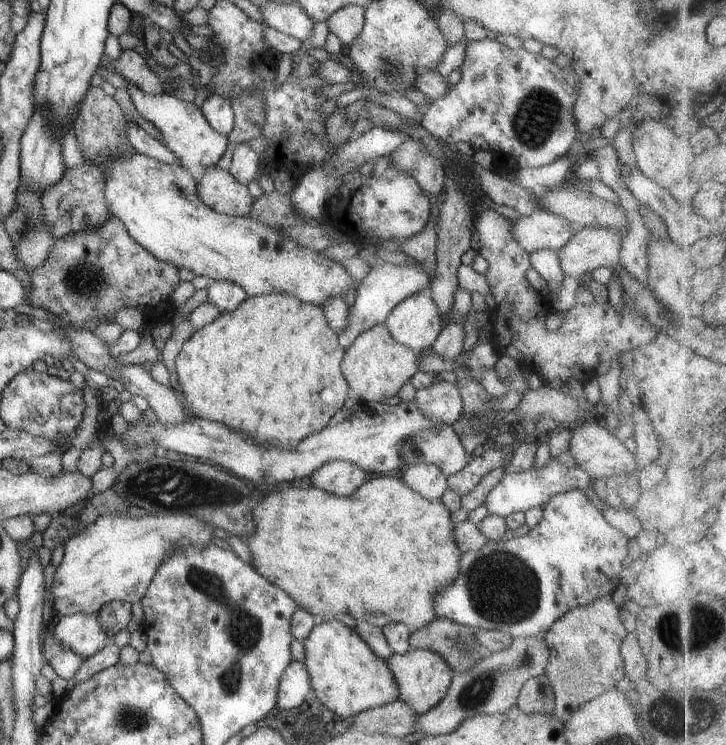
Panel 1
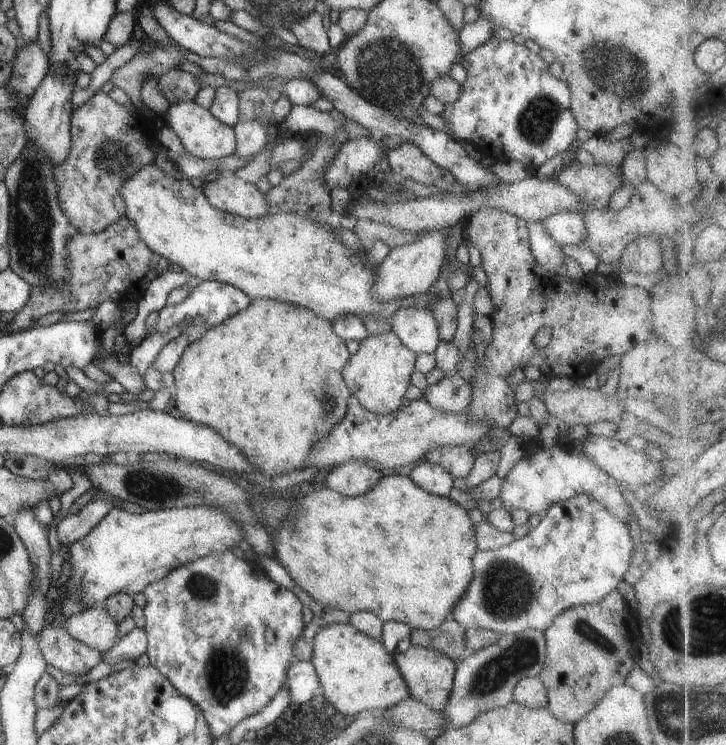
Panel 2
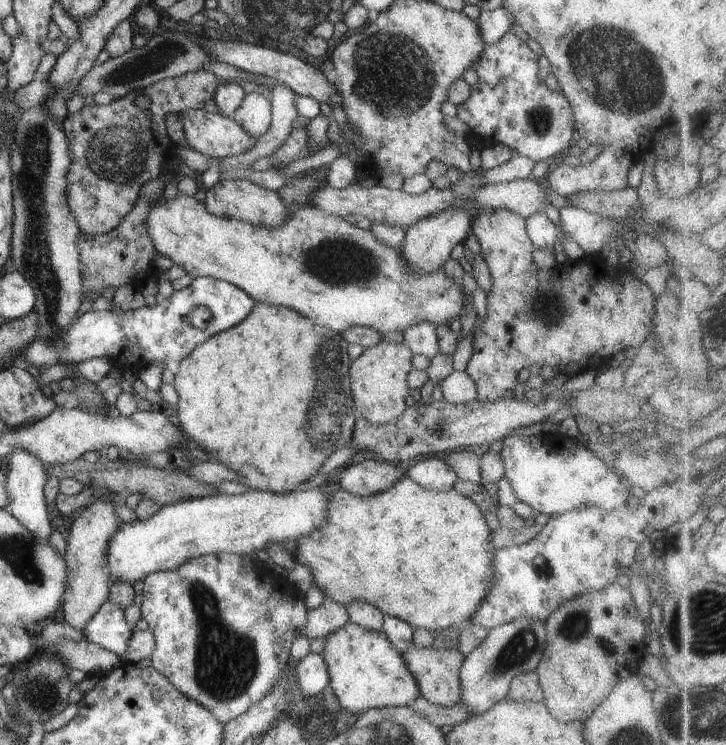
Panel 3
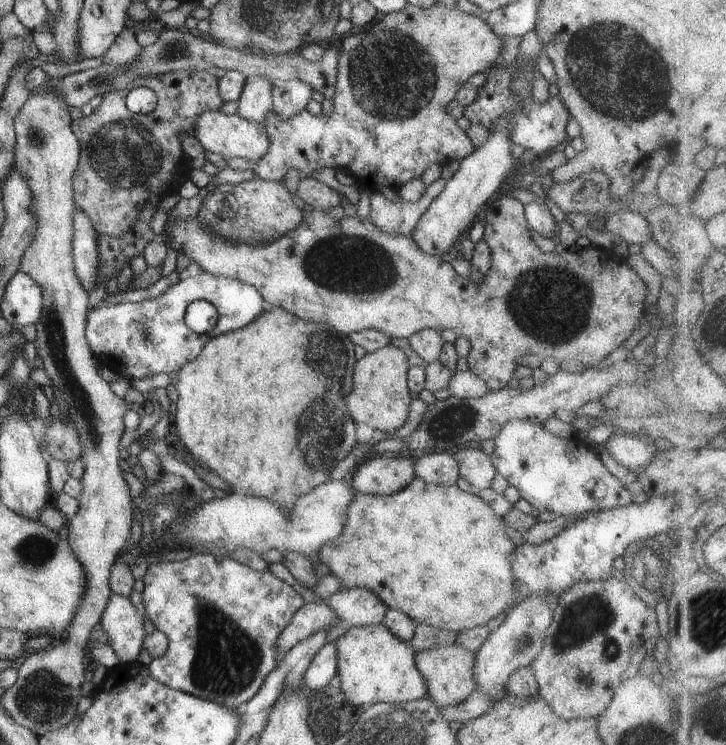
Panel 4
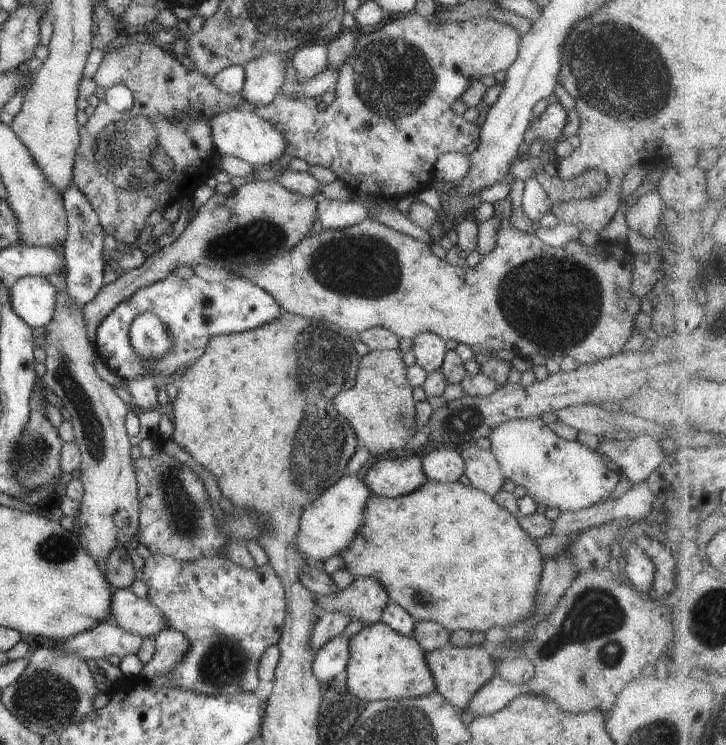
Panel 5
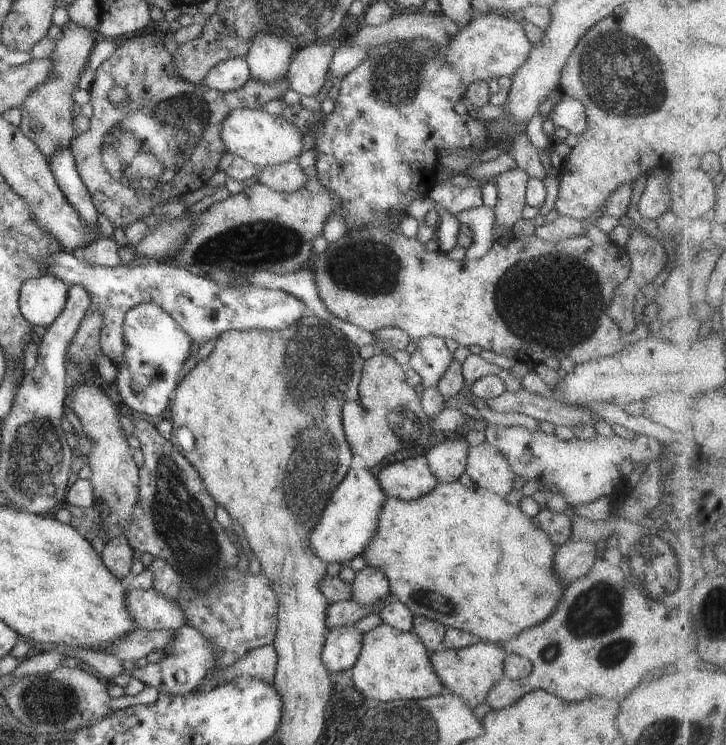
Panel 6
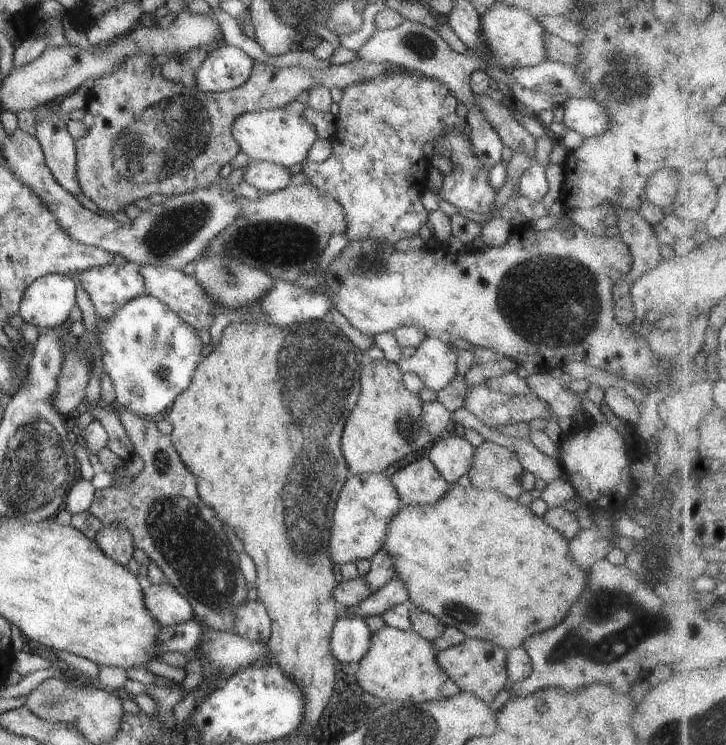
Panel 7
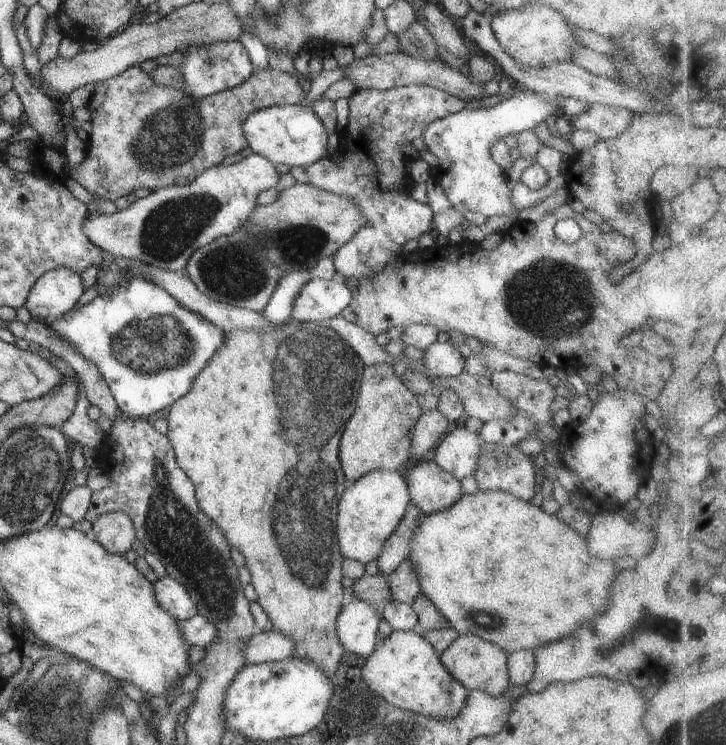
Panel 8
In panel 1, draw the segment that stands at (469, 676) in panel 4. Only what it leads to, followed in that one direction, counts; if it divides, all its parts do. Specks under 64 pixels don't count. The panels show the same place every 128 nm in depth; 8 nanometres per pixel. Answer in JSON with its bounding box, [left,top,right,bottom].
[386,649,453,715]

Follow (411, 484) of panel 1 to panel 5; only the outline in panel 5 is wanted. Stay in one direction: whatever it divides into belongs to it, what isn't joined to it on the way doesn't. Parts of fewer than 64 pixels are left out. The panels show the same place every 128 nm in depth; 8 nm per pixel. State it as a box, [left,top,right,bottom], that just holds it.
[421,446,464,483]

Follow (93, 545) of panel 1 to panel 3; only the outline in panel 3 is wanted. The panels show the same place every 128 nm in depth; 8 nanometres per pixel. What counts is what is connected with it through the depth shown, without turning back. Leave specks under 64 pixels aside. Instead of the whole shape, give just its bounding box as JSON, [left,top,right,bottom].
[105,487,329,584]

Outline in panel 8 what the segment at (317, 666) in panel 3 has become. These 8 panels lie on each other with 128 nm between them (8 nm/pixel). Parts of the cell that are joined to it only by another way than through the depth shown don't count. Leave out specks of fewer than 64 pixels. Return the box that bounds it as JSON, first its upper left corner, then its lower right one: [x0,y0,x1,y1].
[335,599,381,658]

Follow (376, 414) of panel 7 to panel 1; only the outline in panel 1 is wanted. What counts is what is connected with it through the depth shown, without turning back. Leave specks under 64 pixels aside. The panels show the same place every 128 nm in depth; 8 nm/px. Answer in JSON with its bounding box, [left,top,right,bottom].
[340,322,418,402]

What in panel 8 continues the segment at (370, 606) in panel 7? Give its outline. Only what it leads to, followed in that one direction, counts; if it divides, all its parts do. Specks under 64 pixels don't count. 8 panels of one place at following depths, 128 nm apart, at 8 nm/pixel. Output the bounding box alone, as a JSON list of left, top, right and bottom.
[386,558,420,605]

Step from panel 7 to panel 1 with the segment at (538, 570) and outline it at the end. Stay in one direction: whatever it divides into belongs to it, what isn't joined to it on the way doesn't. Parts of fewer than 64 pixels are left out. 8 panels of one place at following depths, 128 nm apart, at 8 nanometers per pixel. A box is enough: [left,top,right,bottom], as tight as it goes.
[239,460,461,630]

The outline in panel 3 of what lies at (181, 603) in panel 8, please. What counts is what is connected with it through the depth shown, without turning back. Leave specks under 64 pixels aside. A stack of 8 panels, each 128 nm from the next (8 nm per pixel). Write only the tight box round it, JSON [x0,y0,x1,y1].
[81,600,132,659]

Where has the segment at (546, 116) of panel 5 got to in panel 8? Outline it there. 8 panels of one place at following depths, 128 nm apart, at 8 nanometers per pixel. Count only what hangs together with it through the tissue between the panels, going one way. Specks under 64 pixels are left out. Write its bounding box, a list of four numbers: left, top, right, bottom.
[567,103,634,139]

